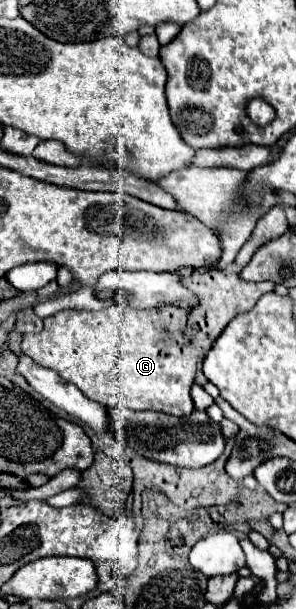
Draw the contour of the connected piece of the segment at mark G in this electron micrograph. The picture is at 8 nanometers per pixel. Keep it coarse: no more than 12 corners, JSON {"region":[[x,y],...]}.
{"region":[[191,271],[193,311],[61,311],[23,337],[103,407],[187,417],[197,359],[275,289]]}

